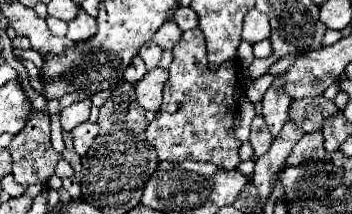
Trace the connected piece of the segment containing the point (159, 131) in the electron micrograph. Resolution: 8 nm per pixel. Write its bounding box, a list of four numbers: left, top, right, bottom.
[145,29,243,169]

